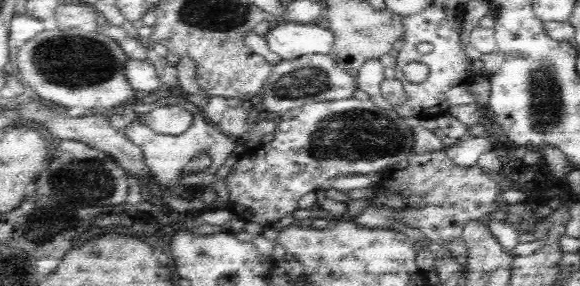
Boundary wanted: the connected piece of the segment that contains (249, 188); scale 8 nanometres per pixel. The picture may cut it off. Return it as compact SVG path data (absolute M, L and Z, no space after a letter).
M346 97L344 99L334 99L334 101L308 102L304 105L300 105L300 107L282 111L282 113L279 113L278 115L282 118L282 121L280 121L277 128L274 130L273 139L267 143L260 144L251 151L246 150L237 156L236 164L232 167L230 173L223 179L226 183L226 190L228 190L226 209L234 211L234 214L237 217L243 218L246 222L254 221L254 223L260 223L260 225L267 227L275 221L282 219L282 217L286 218L287 216L292 215L294 211L298 210L298 201L300 201L304 195L310 192L316 192L317 189L322 188L326 182L334 180L337 176L366 176L377 172L386 173L391 169L403 166L404 163L410 159L411 155L415 153L413 150L415 142L413 129L406 124L405 118L390 109L378 107L369 99L359 100L353 97Z

